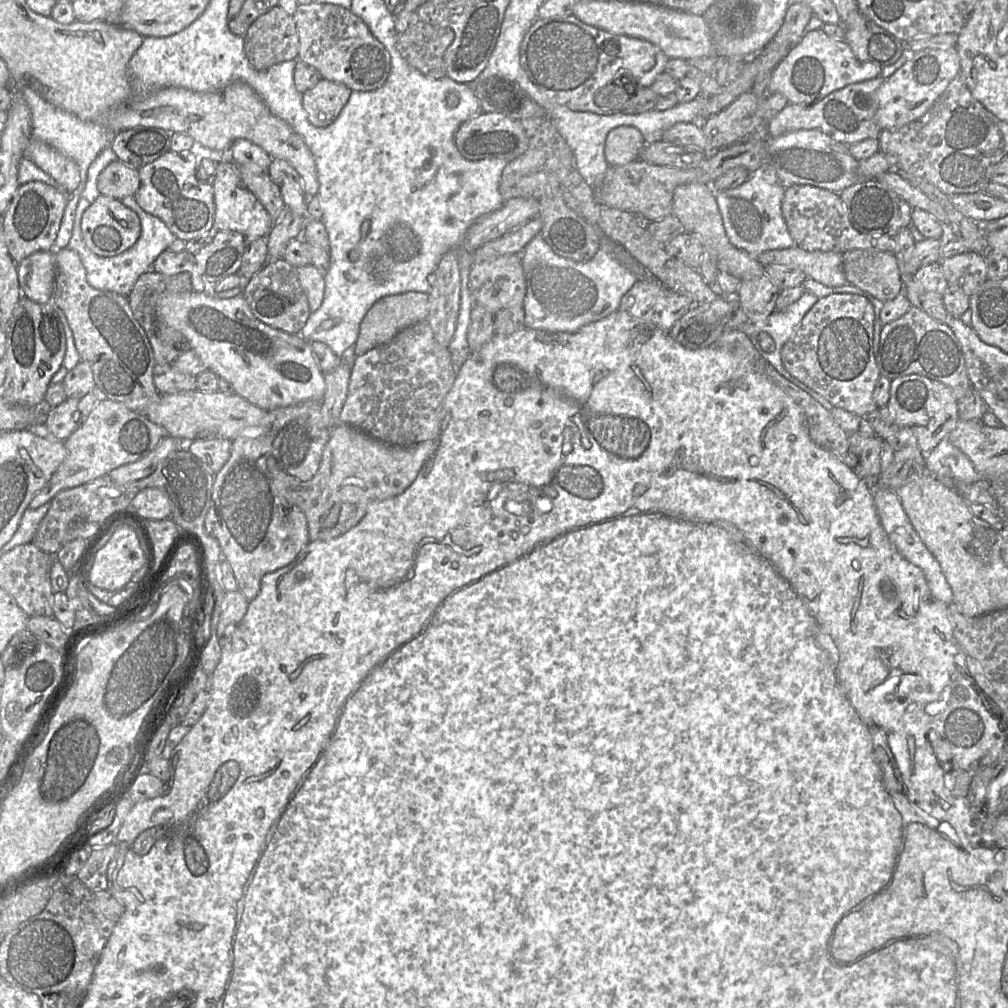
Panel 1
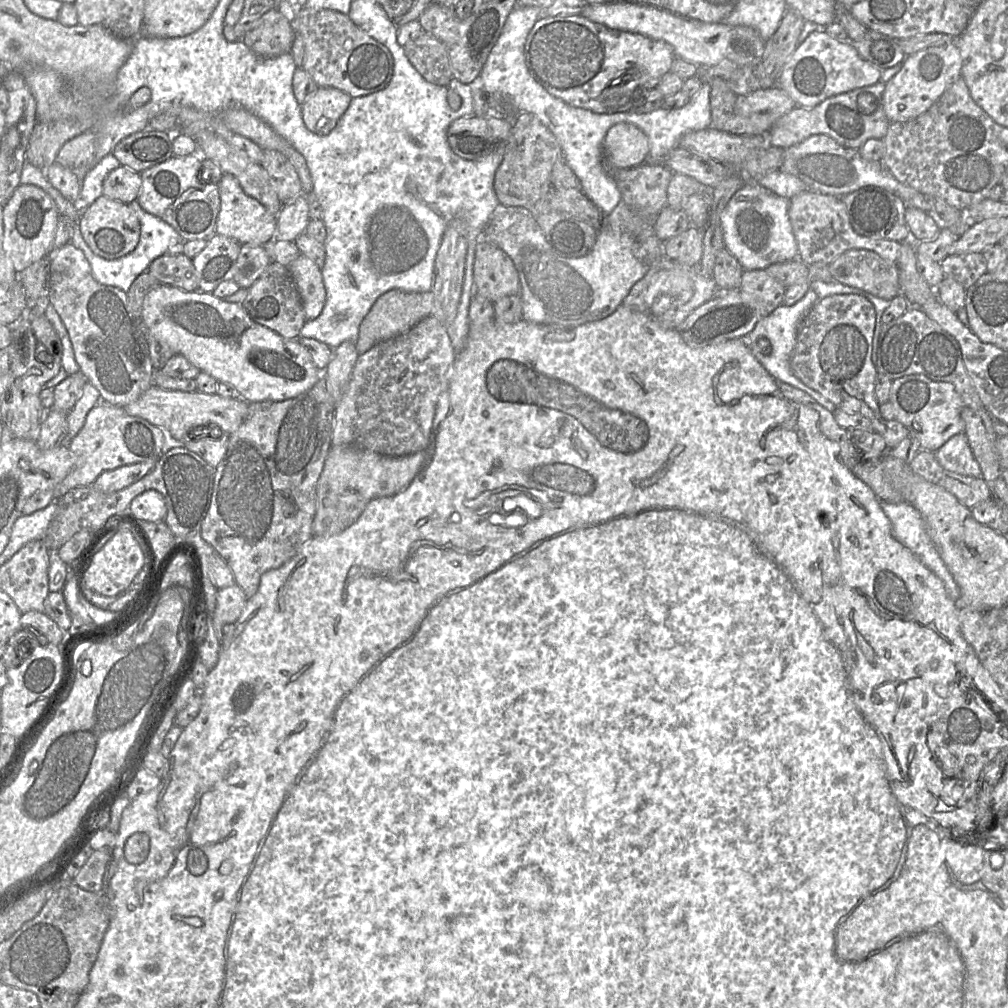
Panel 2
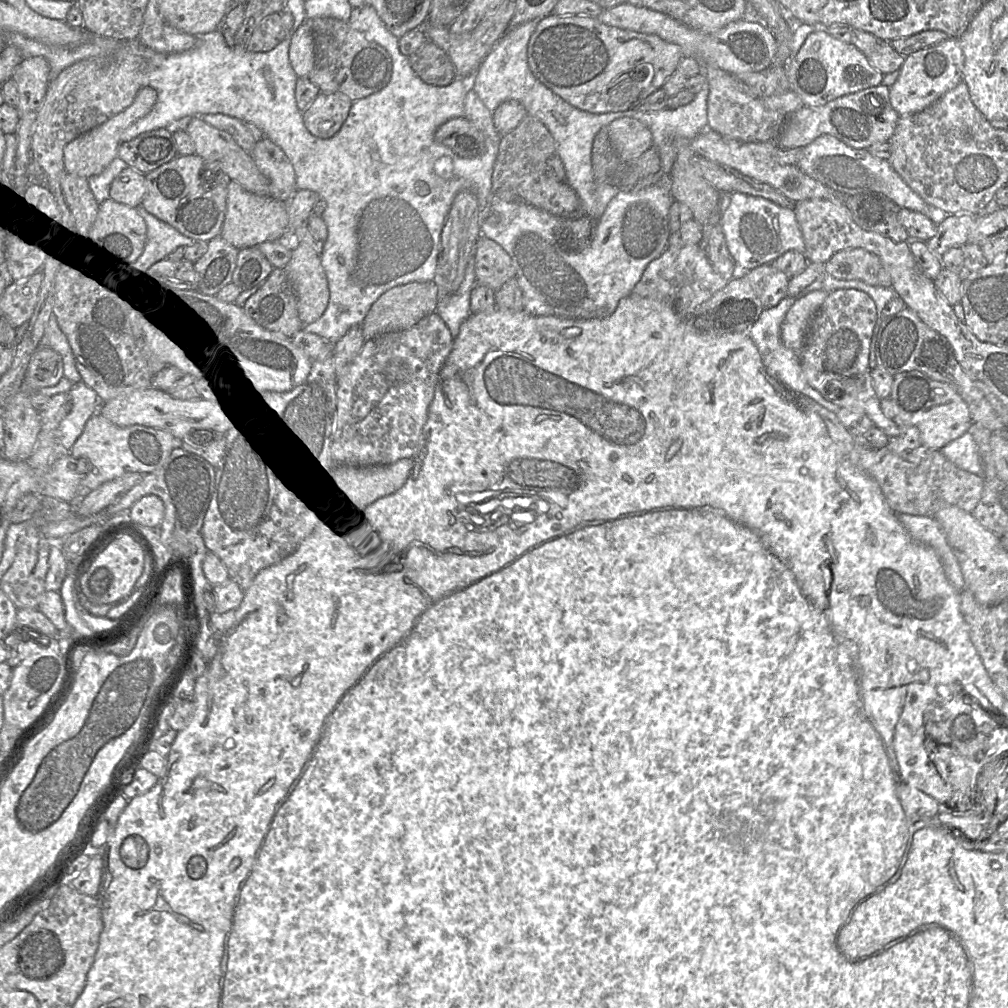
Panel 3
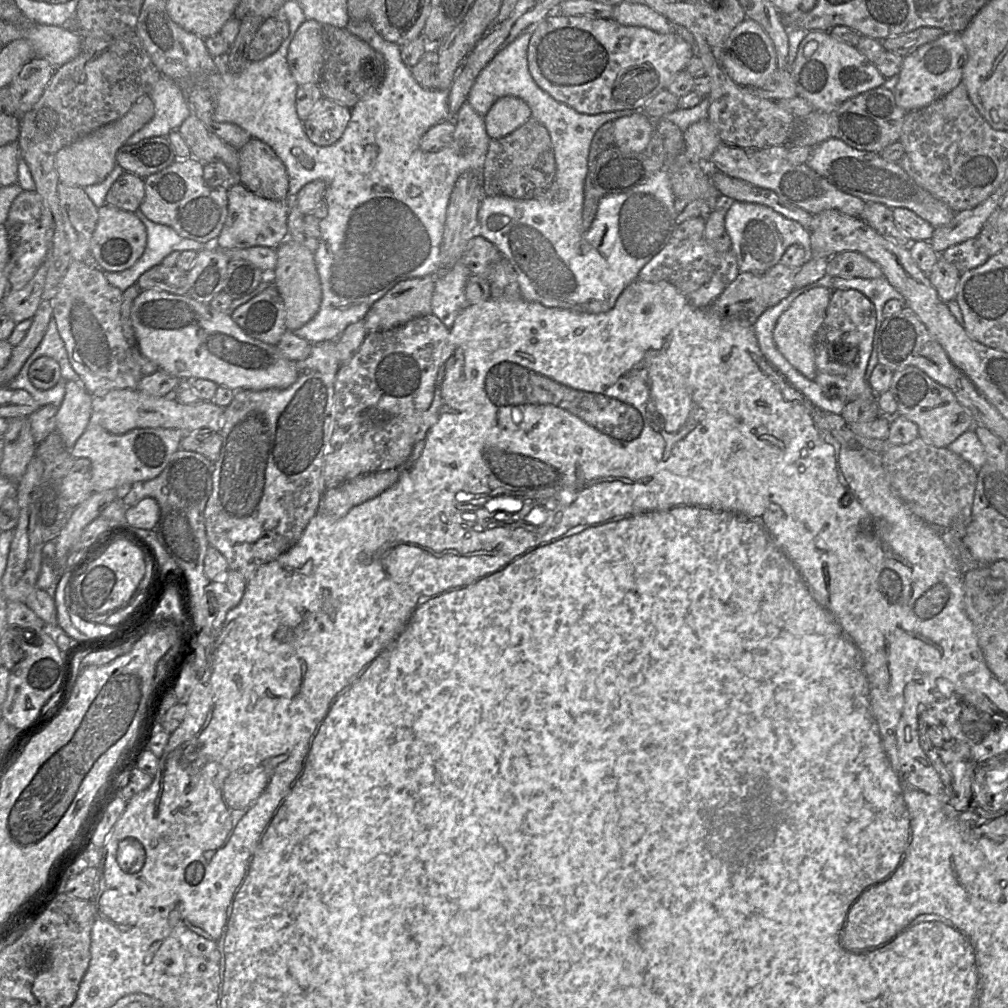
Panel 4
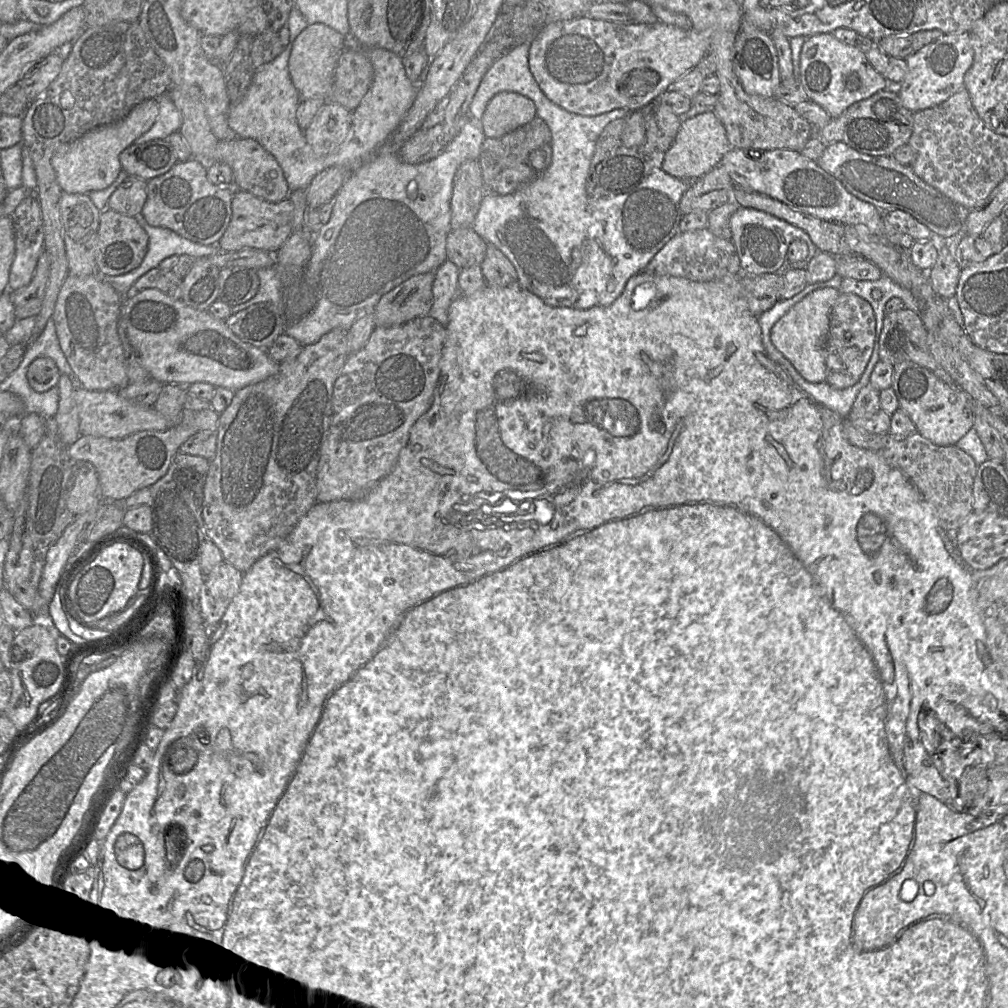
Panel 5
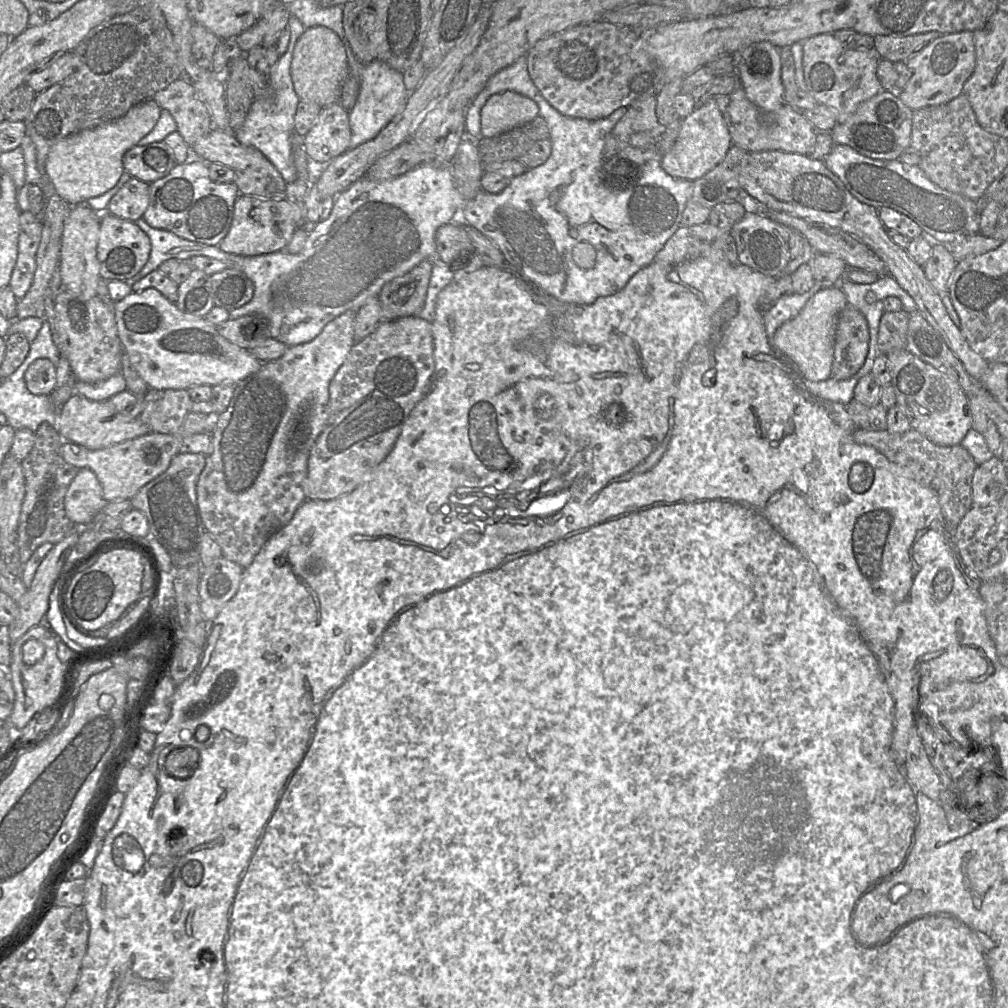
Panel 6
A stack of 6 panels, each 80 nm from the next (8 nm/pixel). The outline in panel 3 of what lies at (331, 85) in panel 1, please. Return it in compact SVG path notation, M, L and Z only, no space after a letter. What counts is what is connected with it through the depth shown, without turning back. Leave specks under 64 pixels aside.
M320 92L302 114L304 125L313 136L330 139L341 129L352 104L342 93Z

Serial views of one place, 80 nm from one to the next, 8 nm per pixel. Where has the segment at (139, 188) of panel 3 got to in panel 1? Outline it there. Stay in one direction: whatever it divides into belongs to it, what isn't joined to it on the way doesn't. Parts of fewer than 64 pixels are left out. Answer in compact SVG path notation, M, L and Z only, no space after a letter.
M115 160L106 166L98 176L99 193L121 200L134 196L140 186L138 169L120 160Z

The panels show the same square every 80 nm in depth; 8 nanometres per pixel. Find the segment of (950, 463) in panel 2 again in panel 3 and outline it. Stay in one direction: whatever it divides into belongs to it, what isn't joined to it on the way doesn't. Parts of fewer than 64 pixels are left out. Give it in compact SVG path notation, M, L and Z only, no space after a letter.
M967 431L940 449L941 453L960 469L983 476L983 466L977 445Z

